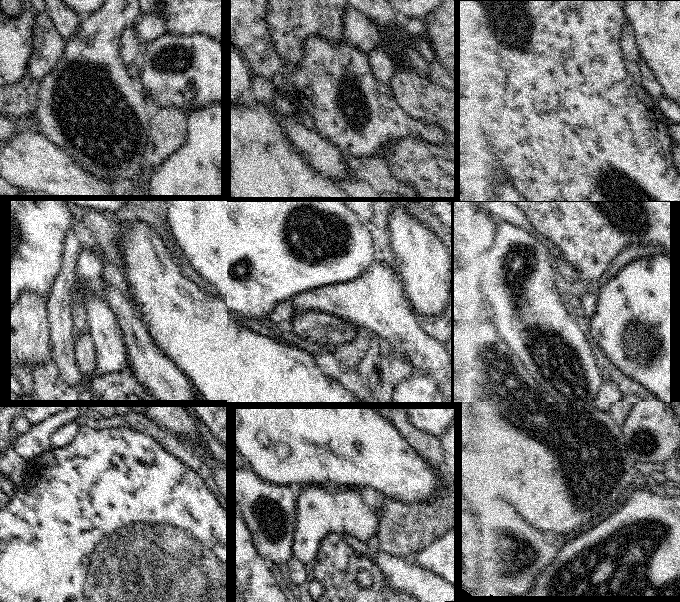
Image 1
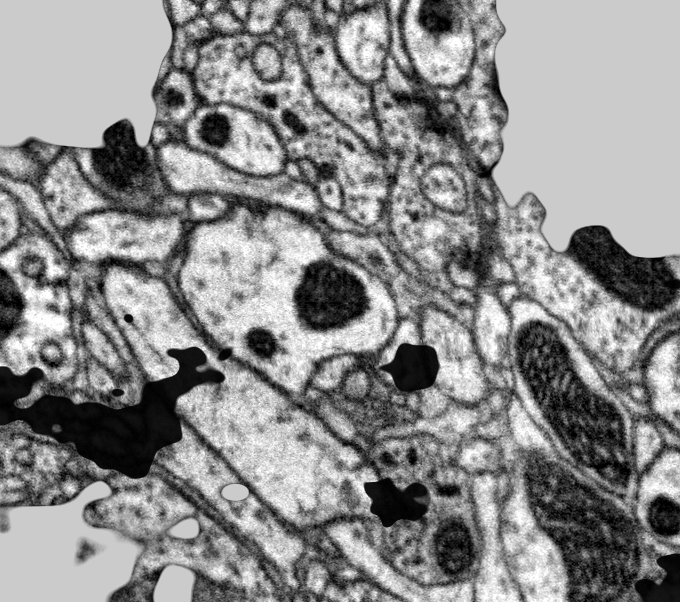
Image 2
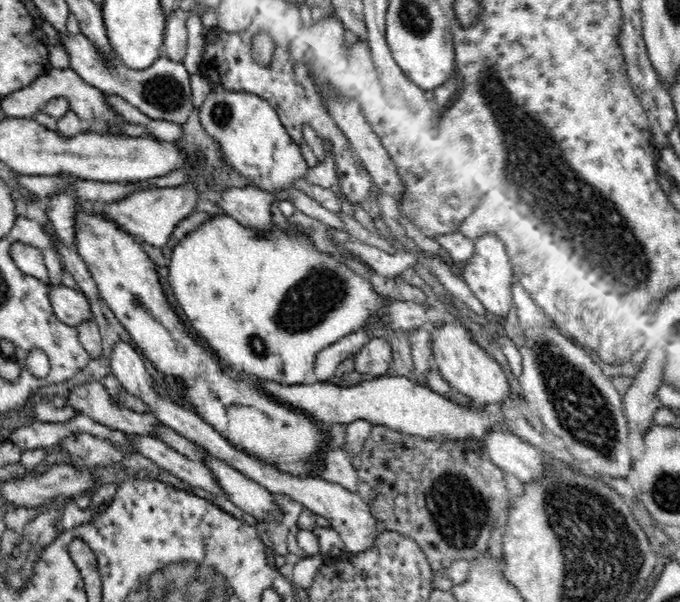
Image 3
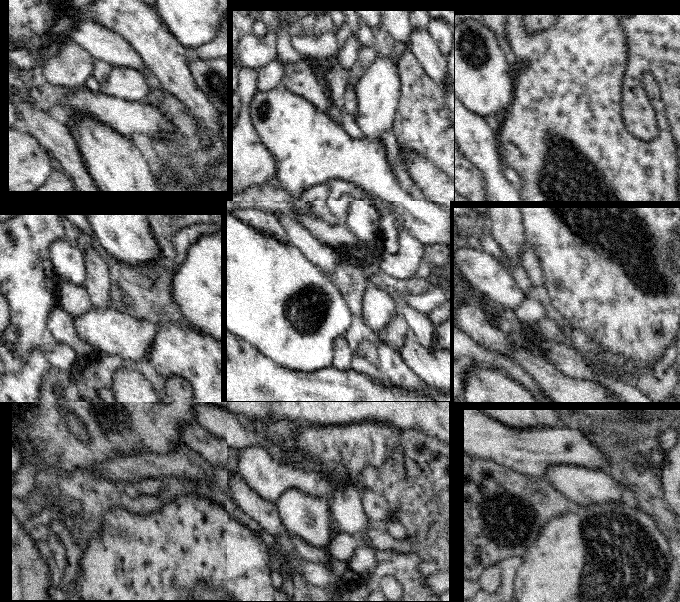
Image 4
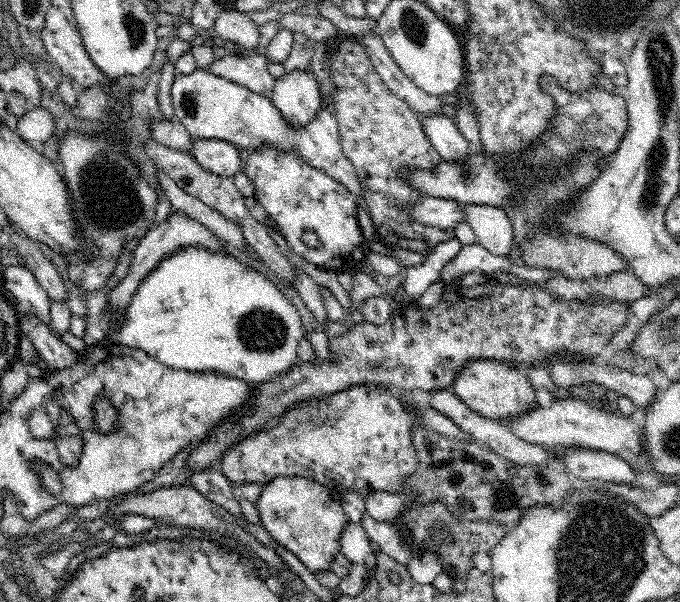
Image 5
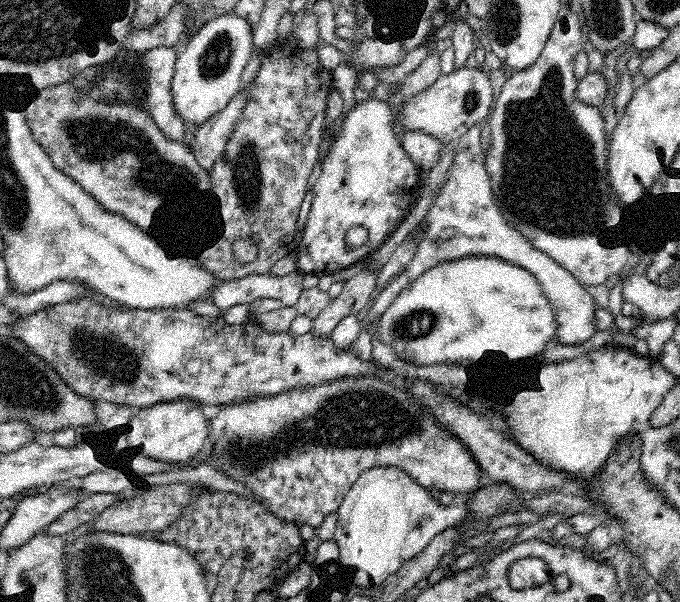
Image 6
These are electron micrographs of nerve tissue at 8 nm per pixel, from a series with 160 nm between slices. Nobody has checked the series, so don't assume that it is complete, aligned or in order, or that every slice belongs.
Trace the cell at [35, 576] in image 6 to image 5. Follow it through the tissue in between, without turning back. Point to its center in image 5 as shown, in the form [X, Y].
[671, 529]

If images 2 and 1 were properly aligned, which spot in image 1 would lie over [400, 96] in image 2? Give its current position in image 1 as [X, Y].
[376, 26]

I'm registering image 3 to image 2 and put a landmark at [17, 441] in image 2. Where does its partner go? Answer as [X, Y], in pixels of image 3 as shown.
[24, 431]

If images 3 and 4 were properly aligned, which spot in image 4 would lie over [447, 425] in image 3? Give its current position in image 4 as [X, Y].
[471, 437]

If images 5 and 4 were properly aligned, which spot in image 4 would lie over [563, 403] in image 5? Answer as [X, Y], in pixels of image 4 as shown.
[602, 441]

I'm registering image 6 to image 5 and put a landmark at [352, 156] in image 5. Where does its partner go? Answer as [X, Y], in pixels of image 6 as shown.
[305, 170]

